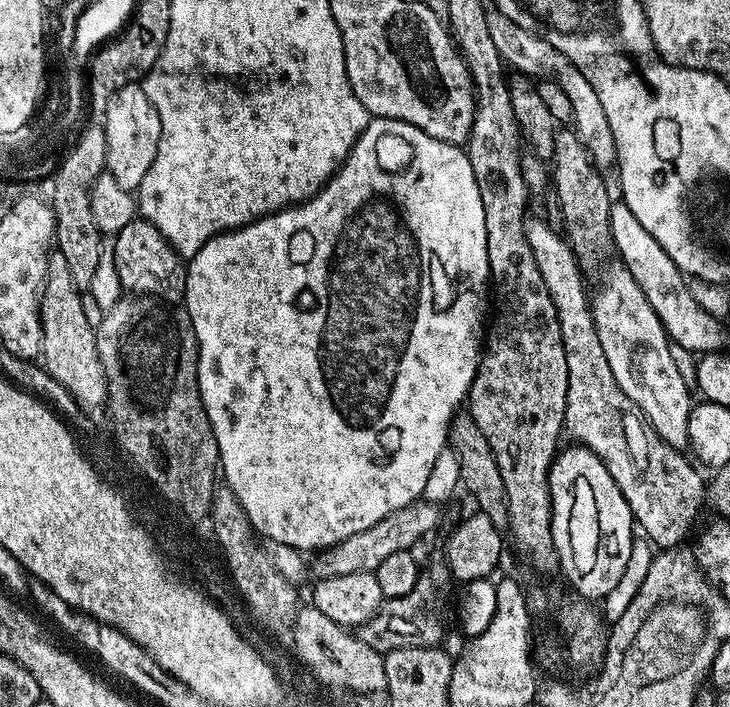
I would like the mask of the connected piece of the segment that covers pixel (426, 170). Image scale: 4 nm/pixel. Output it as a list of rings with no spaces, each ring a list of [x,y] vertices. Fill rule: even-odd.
[[[385,116],[369,119],[366,130],[362,130],[358,142],[354,142],[350,154],[344,159],[340,169],[328,179],[328,183],[321,188],[319,194],[305,200],[303,204],[294,204],[290,208],[283,208],[281,212],[269,212],[268,215],[262,216],[246,226],[233,228],[210,238],[210,242],[206,242],[206,246],[202,246],[202,250],[198,250],[198,254],[191,256],[186,267],[188,273],[186,274],[186,290],[182,304],[188,309],[188,316],[194,326],[194,334],[198,338],[200,361],[196,377],[202,394],[202,402],[206,406],[206,414],[210,418],[210,426],[214,430],[214,438],[218,442],[222,480],[238,498],[238,502],[245,514],[248,515],[253,529],[265,541],[282,542],[286,546],[299,549],[304,554],[333,548],[334,545],[341,544],[346,538],[350,538],[350,534],[358,534],[362,530],[382,522],[382,518],[394,514],[394,510],[402,510],[408,504],[423,497],[426,480],[434,467],[435,459],[448,443],[448,428],[451,426],[452,417],[465,403],[468,387],[472,384],[477,363],[482,355],[478,344],[476,348],[476,323],[480,320],[480,299],[483,298],[484,291],[489,291],[490,288],[486,214],[482,210],[482,194],[478,194],[478,182],[474,178],[474,170],[470,170],[468,153],[463,147],[447,144],[438,138],[430,138],[430,134],[418,130],[418,126],[410,126],[401,120],[391,120]]]

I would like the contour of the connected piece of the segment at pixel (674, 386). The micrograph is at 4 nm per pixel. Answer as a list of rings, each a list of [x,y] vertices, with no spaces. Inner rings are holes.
[[[613,262],[605,270],[604,277],[600,280],[600,289],[597,290],[596,297],[595,294],[591,297],[590,303],[592,317],[598,330],[598,342],[602,342],[606,362],[610,362],[610,374],[614,374],[618,386],[626,394],[626,398],[632,399],[642,408],[643,414],[665,442],[679,450],[687,449],[689,447],[688,423],[694,407],[694,399],[692,400],[691,394],[688,393],[688,384],[684,381],[684,376],[680,373],[675,358],[672,357],[673,345],[670,343],[668,335],[664,333],[664,327],[658,314],[654,314],[654,306],[650,306],[650,302],[646,302],[646,294],[642,294],[638,282],[634,282],[634,278],[619,262]]]

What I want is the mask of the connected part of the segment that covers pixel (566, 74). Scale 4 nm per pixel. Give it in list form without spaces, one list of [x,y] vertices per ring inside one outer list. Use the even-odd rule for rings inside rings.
[[[490,10],[486,12],[486,16],[490,38],[493,39],[494,46],[498,50],[501,60],[506,62],[507,67],[509,69],[517,68],[520,71],[517,73],[524,78],[554,78],[558,82],[558,86],[562,86],[562,90],[566,90],[566,94],[570,97],[570,106],[574,106],[574,131],[578,139],[586,146],[589,156],[600,166],[613,163],[616,160],[614,134],[610,130],[610,122],[606,122],[606,110],[602,110],[602,102],[598,102],[598,94],[594,94],[594,86],[590,86],[590,82],[586,82],[586,74],[582,74],[578,70],[578,66],[574,66],[574,62],[570,62],[570,58],[566,58],[566,54],[562,54],[562,50],[554,50],[554,46],[550,46],[550,42],[546,42],[533,32],[522,30],[502,13]]]

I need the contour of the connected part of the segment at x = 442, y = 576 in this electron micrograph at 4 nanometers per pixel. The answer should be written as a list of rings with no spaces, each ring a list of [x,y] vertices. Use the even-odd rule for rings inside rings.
[[[429,563],[423,569],[410,594],[402,594],[402,598],[385,600],[377,610],[376,616],[370,618],[358,629],[358,635],[366,646],[375,652],[387,654],[399,648],[435,648],[444,636],[444,611],[448,608],[448,583],[454,577],[447,563]]]

